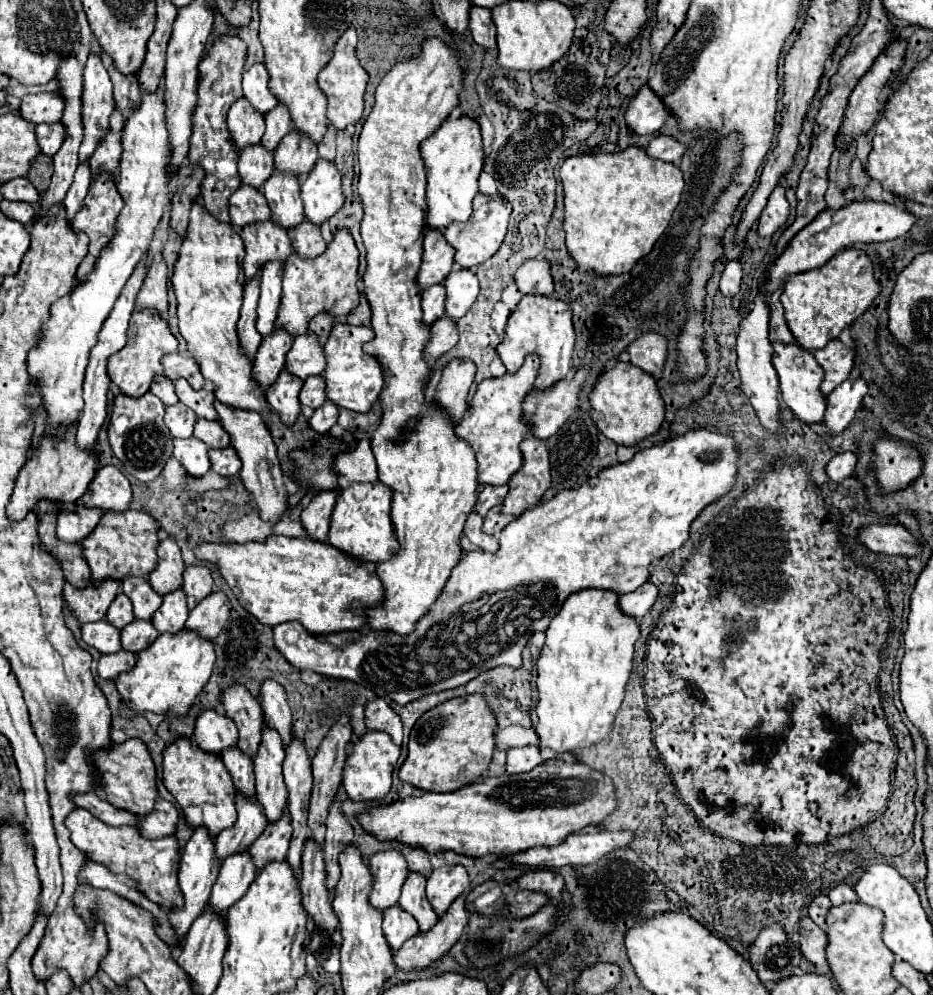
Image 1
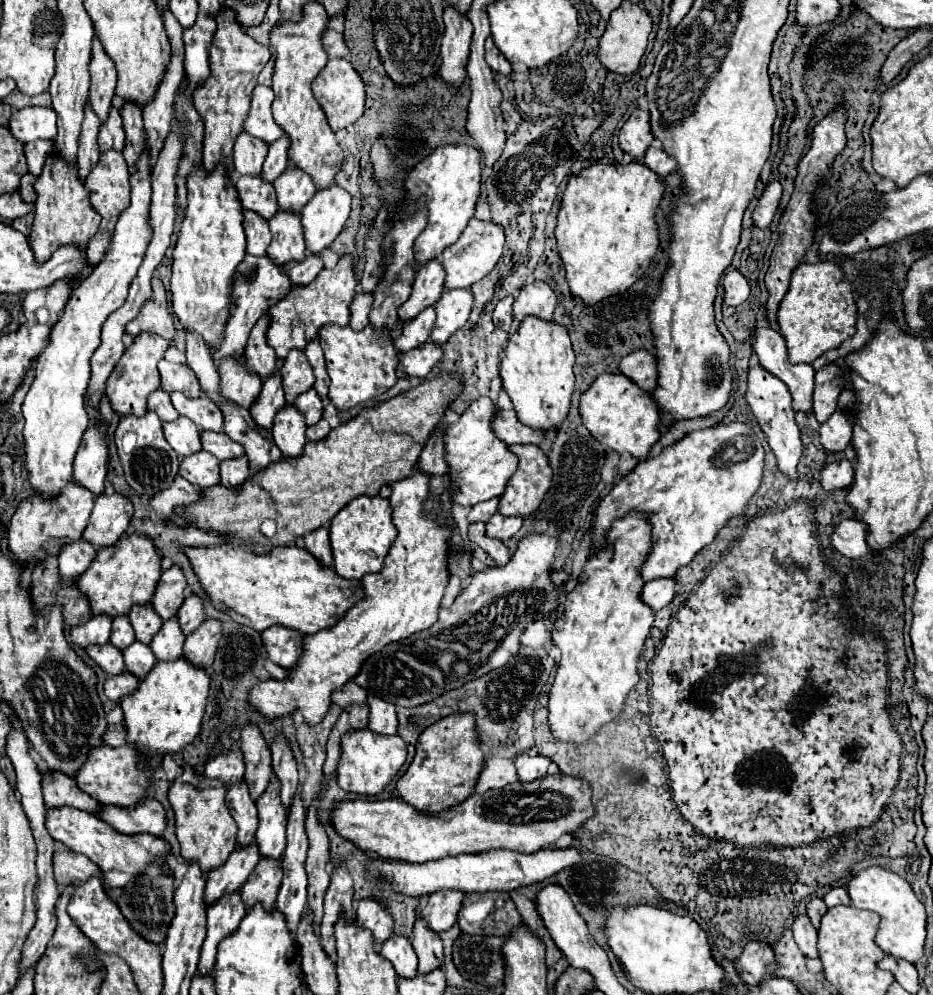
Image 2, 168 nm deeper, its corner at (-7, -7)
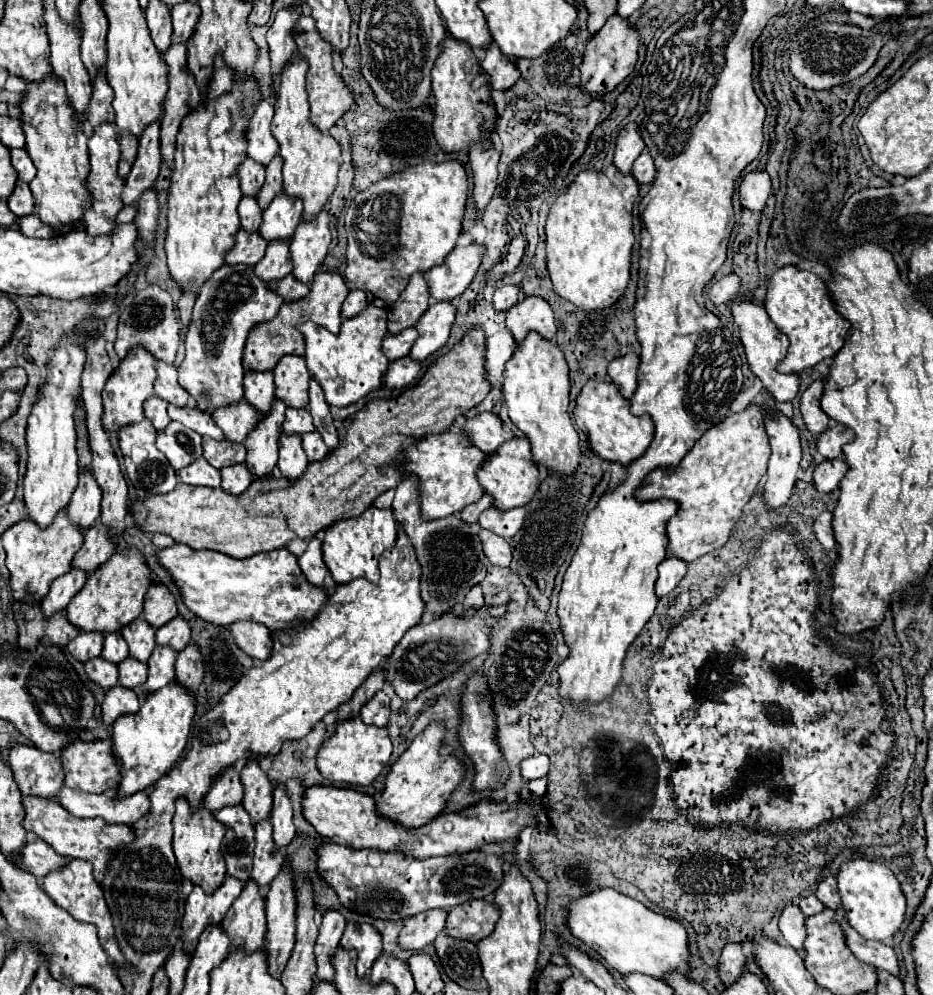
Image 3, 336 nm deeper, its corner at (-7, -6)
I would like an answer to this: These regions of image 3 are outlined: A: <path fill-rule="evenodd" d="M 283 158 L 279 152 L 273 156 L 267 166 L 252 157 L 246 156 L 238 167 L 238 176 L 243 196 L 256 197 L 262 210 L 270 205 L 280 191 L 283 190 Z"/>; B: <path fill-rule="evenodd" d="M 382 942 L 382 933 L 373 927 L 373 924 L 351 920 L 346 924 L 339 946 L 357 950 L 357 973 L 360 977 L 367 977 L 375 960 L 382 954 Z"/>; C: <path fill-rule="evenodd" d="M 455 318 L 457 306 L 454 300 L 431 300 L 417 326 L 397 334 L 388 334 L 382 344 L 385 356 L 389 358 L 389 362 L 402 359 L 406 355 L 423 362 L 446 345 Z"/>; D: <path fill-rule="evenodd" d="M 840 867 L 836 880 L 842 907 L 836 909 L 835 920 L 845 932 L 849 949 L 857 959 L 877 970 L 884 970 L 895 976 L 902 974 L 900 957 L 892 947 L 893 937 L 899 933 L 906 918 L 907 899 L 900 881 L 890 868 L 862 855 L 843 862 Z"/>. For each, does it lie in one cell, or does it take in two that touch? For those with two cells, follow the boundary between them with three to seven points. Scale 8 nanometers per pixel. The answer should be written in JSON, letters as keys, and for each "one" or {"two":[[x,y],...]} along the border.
{"A":{"two":[[266,166],[264,181],[256,196]]},"B":"one","C":{"two":[[416,326],[417,336],[409,354]]},"D":{"two":[[842,907],[846,921],[859,934],[867,939],[884,942],[891,946]]}}

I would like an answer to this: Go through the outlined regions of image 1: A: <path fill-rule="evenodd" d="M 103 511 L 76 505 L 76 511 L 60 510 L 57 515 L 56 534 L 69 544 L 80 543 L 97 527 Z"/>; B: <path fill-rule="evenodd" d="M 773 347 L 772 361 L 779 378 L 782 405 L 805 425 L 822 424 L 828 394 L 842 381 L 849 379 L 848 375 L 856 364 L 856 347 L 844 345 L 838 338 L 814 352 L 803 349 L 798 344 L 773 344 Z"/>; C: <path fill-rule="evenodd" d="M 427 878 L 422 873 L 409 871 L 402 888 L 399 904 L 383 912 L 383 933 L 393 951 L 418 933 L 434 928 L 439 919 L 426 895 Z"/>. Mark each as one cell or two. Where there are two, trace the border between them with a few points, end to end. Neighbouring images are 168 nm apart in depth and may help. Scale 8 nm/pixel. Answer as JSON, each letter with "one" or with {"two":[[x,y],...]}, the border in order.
{"A":"one","B":{"two":[[813,352],[815,360],[824,373],[820,389],[827,395]]},"C":{"two":[[398,904],[414,918],[419,929]]}}

